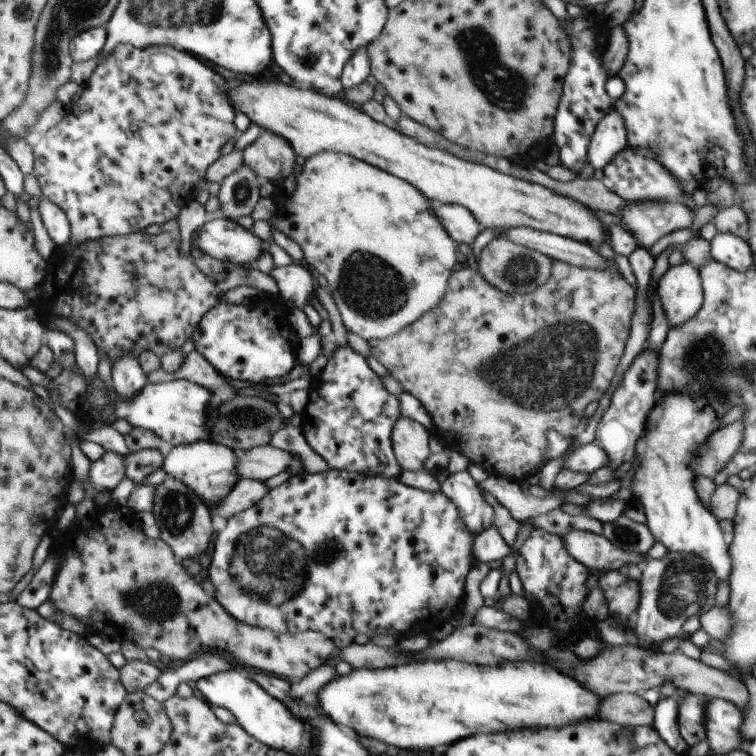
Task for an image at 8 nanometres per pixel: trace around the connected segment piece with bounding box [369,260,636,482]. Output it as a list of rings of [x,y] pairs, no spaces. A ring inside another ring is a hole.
[[[553,260],[553,274],[550,275],[548,282],[537,288],[533,293],[528,294],[502,292],[501,289],[490,285],[489,281],[481,275],[475,266],[465,264],[462,269],[454,272],[450,279],[449,290],[445,292],[445,298],[433,311],[426,312],[416,323],[409,324],[404,331],[386,338],[386,340],[369,340],[371,356],[374,356],[378,362],[387,368],[388,373],[392,375],[394,380],[400,382],[400,386],[406,392],[413,394],[422,402],[422,406],[432,417],[437,436],[443,437],[447,441],[449,449],[455,449],[464,454],[469,458],[470,463],[482,466],[484,470],[491,474],[521,482],[524,477],[532,474],[534,470],[541,470],[548,462],[544,456],[546,446],[548,446],[546,431],[553,428],[567,438],[579,434],[578,426],[580,426],[580,420],[584,416],[584,409],[593,400],[599,401],[610,387],[620,358],[624,355],[626,340],[630,336],[630,322],[632,322],[634,308],[636,308],[634,306],[634,294],[636,294],[636,290],[626,280],[622,280],[622,276],[616,268],[616,262],[610,262],[608,270],[588,270],[588,268],[578,268],[565,262]],[[594,332],[602,336],[600,342],[602,342],[602,346],[607,347],[608,351],[607,354],[598,356],[598,362],[596,362],[598,352],[596,352]]]

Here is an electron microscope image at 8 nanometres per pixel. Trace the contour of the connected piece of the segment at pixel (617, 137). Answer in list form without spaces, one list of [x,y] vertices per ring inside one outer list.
[[[610,108],[610,112],[597,125],[596,134],[589,144],[590,166],[596,170],[603,170],[616,154],[620,154],[626,148],[627,144],[628,136],[624,120],[616,112],[616,108]]]

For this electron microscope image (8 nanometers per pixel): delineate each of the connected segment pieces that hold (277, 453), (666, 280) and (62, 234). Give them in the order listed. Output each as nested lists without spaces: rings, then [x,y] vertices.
[[[264,445],[242,453],[240,476],[266,482],[273,476],[289,470],[296,456],[288,450]]]
[[[686,261],[668,267],[659,279],[656,293],[658,300],[662,300],[671,328],[693,319],[704,306],[705,290],[701,273]]]
[[[50,199],[40,203],[43,222],[55,244],[58,247],[69,244],[73,239],[73,226],[66,210]]]

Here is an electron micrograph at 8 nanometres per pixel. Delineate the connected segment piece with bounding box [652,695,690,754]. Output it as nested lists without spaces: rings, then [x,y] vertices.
[[[664,697],[656,703],[654,707],[653,728],[661,734],[662,740],[666,744],[678,752],[678,754],[687,753],[690,747],[686,744],[686,740],[680,734],[678,723],[678,703],[677,697]]]

